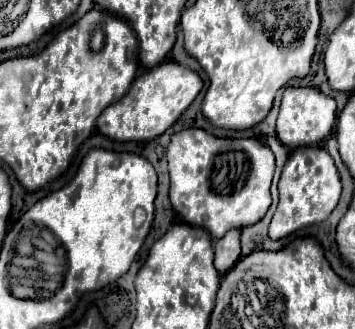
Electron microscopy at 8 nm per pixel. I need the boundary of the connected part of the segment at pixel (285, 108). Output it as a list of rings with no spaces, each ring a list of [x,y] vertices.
[[[312,86],[284,88],[276,122],[276,136],[282,144],[286,144],[288,148],[318,146],[332,134],[334,124],[336,124],[336,102],[332,96],[326,96]]]

